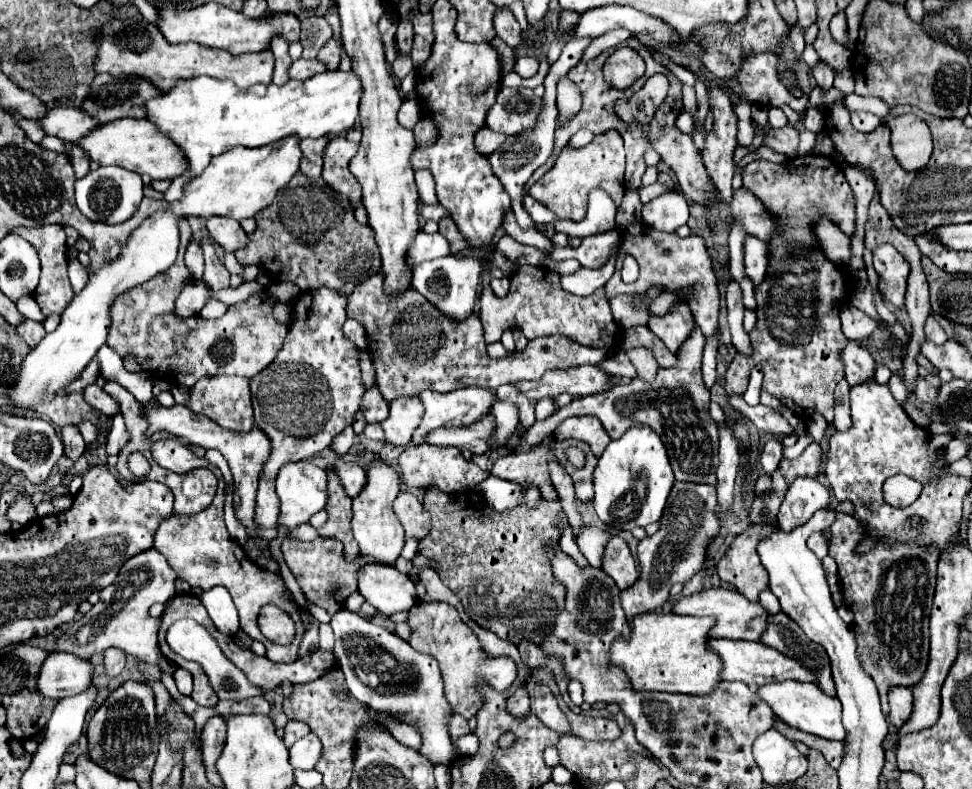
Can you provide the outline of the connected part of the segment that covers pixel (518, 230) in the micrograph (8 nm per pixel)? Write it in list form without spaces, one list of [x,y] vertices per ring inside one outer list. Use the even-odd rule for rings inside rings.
[[[511,210],[505,214],[505,218],[503,218],[503,228],[505,228],[505,232],[513,238],[513,240],[517,240],[519,244],[527,244],[527,246],[535,246],[535,248],[551,248],[553,244],[541,234],[541,232],[537,232],[535,228],[521,228],[519,224],[517,224],[517,220],[515,220],[515,216],[511,214]]]

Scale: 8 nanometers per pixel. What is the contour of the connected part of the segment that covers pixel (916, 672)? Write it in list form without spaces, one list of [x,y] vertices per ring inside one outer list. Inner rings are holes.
[[[837,514],[831,524],[828,555],[839,566],[845,604],[855,614],[853,630],[859,644],[859,658],[877,684],[881,710],[887,716],[889,688],[913,688],[927,670],[929,612],[933,604],[939,552],[933,550],[929,554],[929,550],[919,544],[877,544],[869,554],[859,556],[855,552],[859,540],[863,540],[863,528],[859,528],[857,520],[847,514]],[[871,652],[879,654],[877,664],[873,664],[869,656]]]

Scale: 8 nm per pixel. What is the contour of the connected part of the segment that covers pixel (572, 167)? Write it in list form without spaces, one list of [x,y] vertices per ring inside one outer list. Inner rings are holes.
[[[607,132],[607,134],[595,136],[595,140],[583,148],[565,146],[557,156],[553,170],[549,170],[539,182],[535,182],[529,188],[529,194],[549,210],[557,212],[561,218],[583,220],[587,212],[587,194],[591,188],[597,188],[597,186],[603,188],[605,192],[611,194],[611,198],[617,204],[621,204],[623,192],[625,192],[623,172],[625,172],[623,140],[617,132]],[[621,182],[623,182],[623,188],[621,188]]]

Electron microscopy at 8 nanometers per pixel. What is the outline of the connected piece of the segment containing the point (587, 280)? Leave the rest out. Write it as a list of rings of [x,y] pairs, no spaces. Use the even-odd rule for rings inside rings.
[[[619,242],[612,252],[609,261],[603,268],[599,270],[589,270],[589,268],[579,268],[573,274],[561,274],[561,288],[571,292],[571,294],[583,294],[589,296],[593,294],[597,288],[603,288],[607,284],[607,280],[613,276],[615,272],[615,263],[620,253],[621,242]]]

